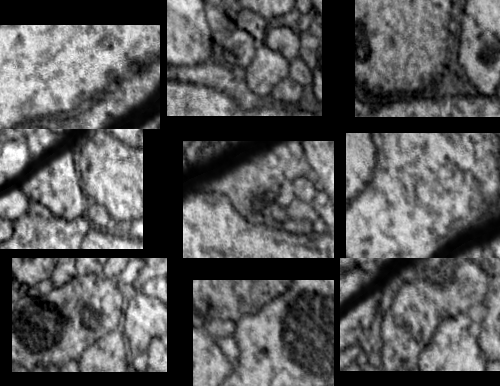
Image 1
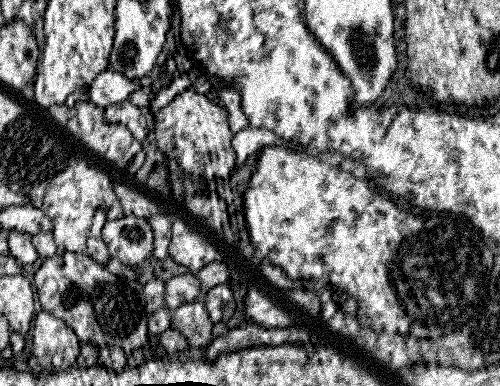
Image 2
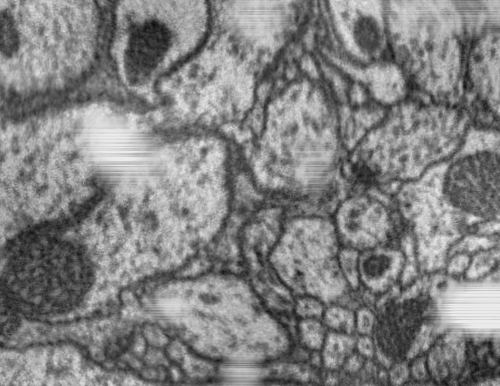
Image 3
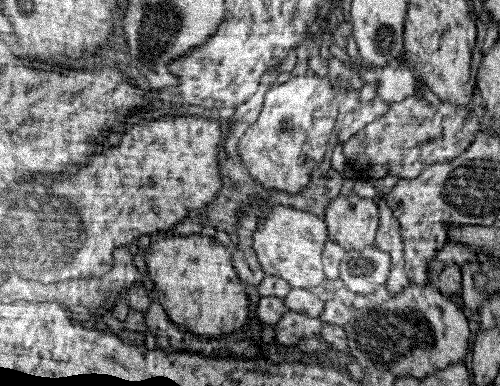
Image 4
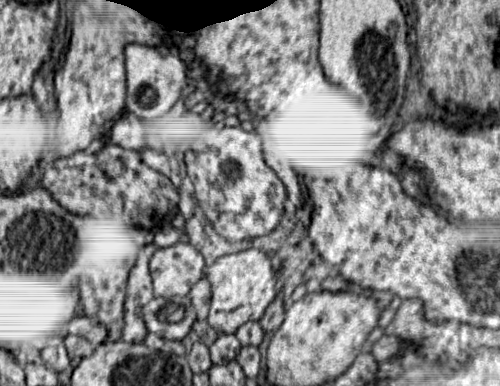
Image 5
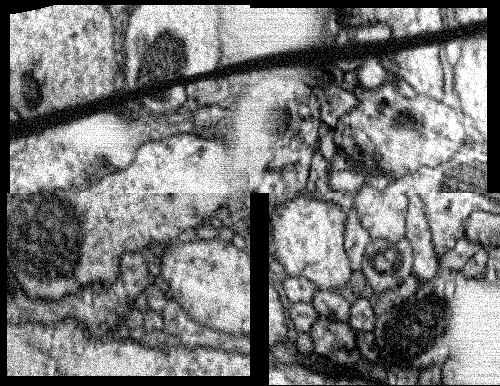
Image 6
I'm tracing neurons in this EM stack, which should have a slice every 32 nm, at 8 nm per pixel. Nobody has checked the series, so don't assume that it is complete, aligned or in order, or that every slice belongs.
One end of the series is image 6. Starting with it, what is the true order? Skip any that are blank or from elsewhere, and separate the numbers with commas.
6, 5, 4, 3, 2, 1

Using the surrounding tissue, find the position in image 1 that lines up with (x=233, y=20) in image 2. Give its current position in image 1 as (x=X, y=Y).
(x=444, y=168)

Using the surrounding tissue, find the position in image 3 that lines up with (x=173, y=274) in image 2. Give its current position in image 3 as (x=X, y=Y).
(x=348, y=306)

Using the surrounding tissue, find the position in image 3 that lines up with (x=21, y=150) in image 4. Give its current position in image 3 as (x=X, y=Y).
(x=22, y=207)

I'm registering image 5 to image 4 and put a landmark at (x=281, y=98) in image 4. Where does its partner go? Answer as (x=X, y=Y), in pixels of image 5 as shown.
(x=241, y=144)

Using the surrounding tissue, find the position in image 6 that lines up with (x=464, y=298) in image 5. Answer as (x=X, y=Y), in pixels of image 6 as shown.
(x=82, y=257)

